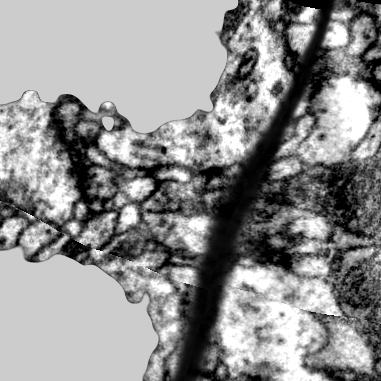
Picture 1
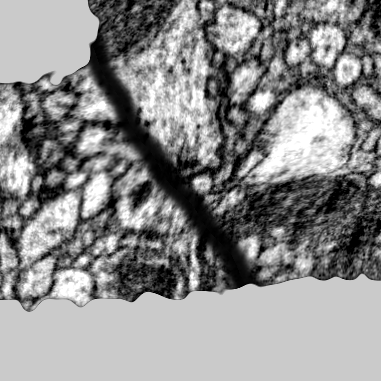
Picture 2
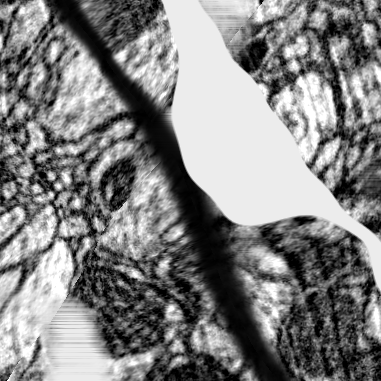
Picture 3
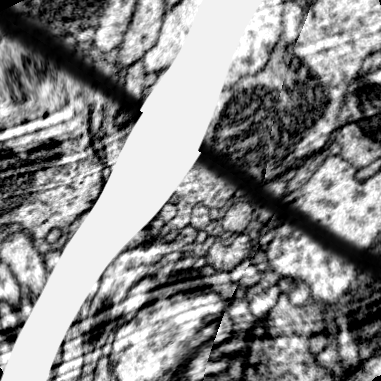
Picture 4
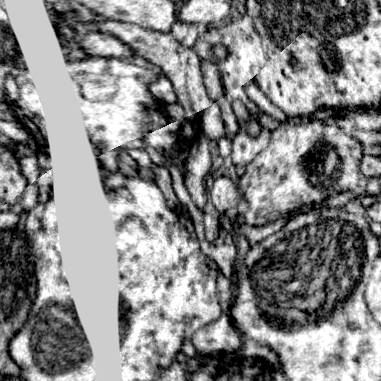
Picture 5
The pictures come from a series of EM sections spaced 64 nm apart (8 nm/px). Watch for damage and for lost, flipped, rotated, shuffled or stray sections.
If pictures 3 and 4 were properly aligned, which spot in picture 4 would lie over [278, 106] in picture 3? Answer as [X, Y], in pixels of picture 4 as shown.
[143, 326]

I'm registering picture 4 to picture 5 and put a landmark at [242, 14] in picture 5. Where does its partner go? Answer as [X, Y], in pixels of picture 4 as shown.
[17, 216]

